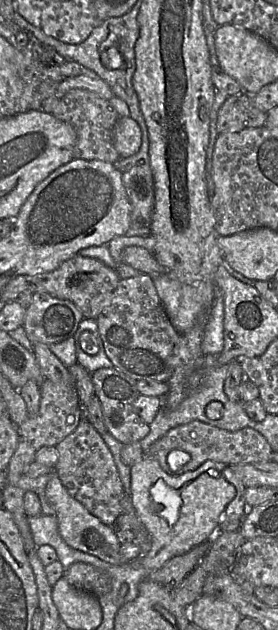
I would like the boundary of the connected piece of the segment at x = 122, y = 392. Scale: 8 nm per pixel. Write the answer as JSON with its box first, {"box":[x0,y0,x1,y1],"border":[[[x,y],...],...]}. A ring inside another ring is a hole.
{"box":[92,367,149,445],"border":[[[113,367],[100,368],[92,373],[94,392],[99,398],[107,430],[123,445],[141,441],[149,433],[149,425],[134,411],[133,403],[140,395],[136,388],[137,381]]]}

